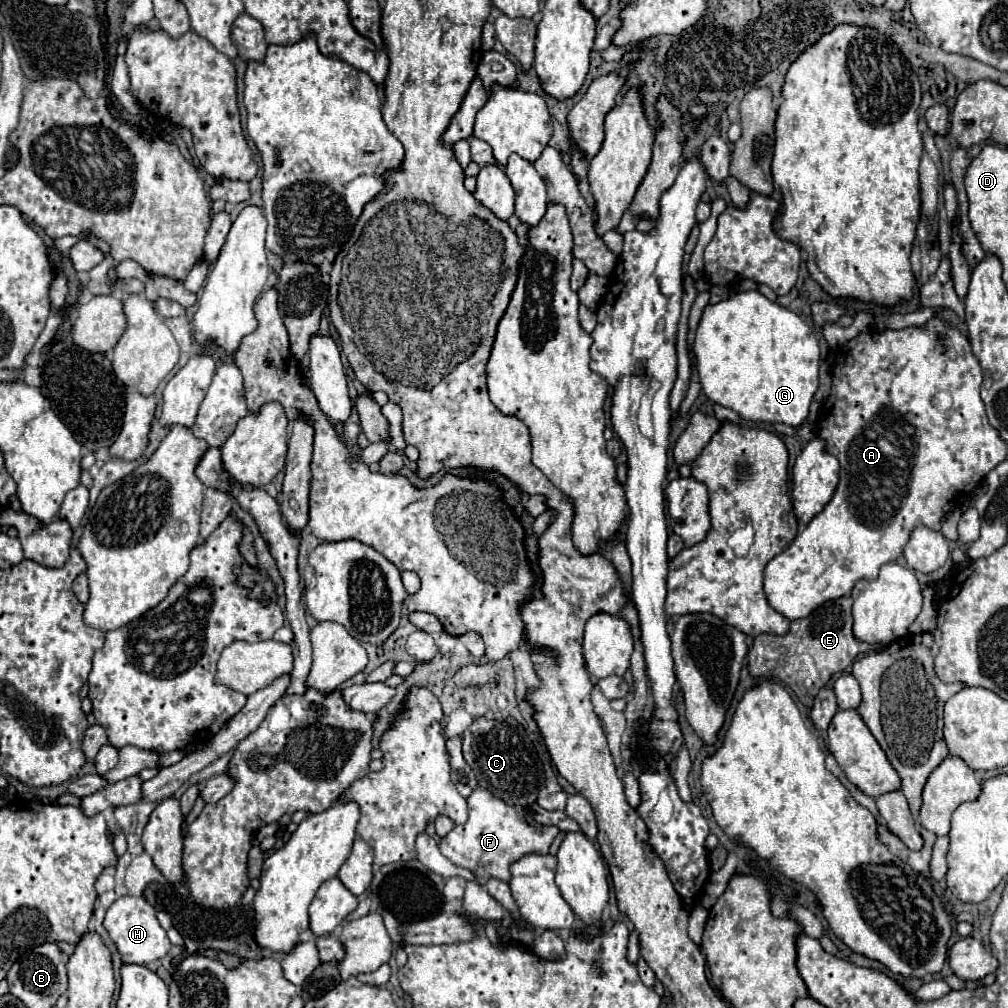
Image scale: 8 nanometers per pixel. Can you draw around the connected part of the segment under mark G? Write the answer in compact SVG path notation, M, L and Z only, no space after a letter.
M741 291L725 301L707 305L695 331L693 353L703 393L711 401L733 409L747 421L785 423L797 427L807 419L809 403L819 385L819 343L813 329L777 301L769 301L759 291Z

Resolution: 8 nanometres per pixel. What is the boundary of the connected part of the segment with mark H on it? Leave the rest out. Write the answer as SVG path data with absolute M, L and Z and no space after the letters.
M133 895L119 897L107 909L103 927L107 929L109 937L113 939L113 943L117 947L123 963L139 963L139 965L145 965L149 961L163 959L167 955L167 951L171 949L171 941L169 941L165 929L159 925L157 917L155 917L153 905L149 905L145 901L145 897L133 897Z

